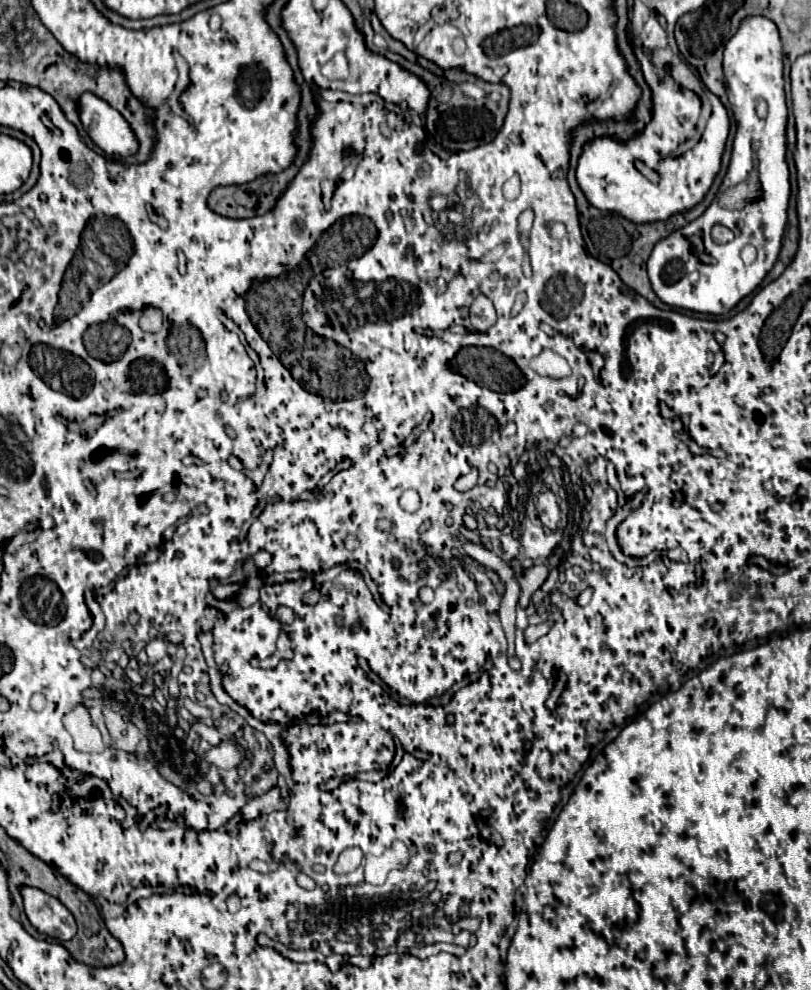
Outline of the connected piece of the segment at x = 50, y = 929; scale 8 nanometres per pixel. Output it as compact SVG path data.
M21 887L21 895L25 899L25 913L39 933L51 935L59 941L67 941L77 933L71 911L57 897L31 887Z

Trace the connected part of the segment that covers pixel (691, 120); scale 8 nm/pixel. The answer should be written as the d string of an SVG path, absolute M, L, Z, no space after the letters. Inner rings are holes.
M637 51L637 59L643 65L645 81L653 93L651 121L641 133L627 141L617 141L613 135L595 137L583 145L583 153L577 161L577 183L585 193L587 201L603 211L615 211L629 221L645 223L649 219L669 219L675 213L691 209L709 191L713 175L719 173L721 153L729 129L705 129L701 139L695 141L695 125L699 119L701 103L695 93L679 89L677 83L667 75L659 79L653 71L645 53ZM679 123L679 131L675 125ZM675 129L675 131L673 131ZM639 159L647 167L655 169L661 179L657 185L649 183L633 165Z

